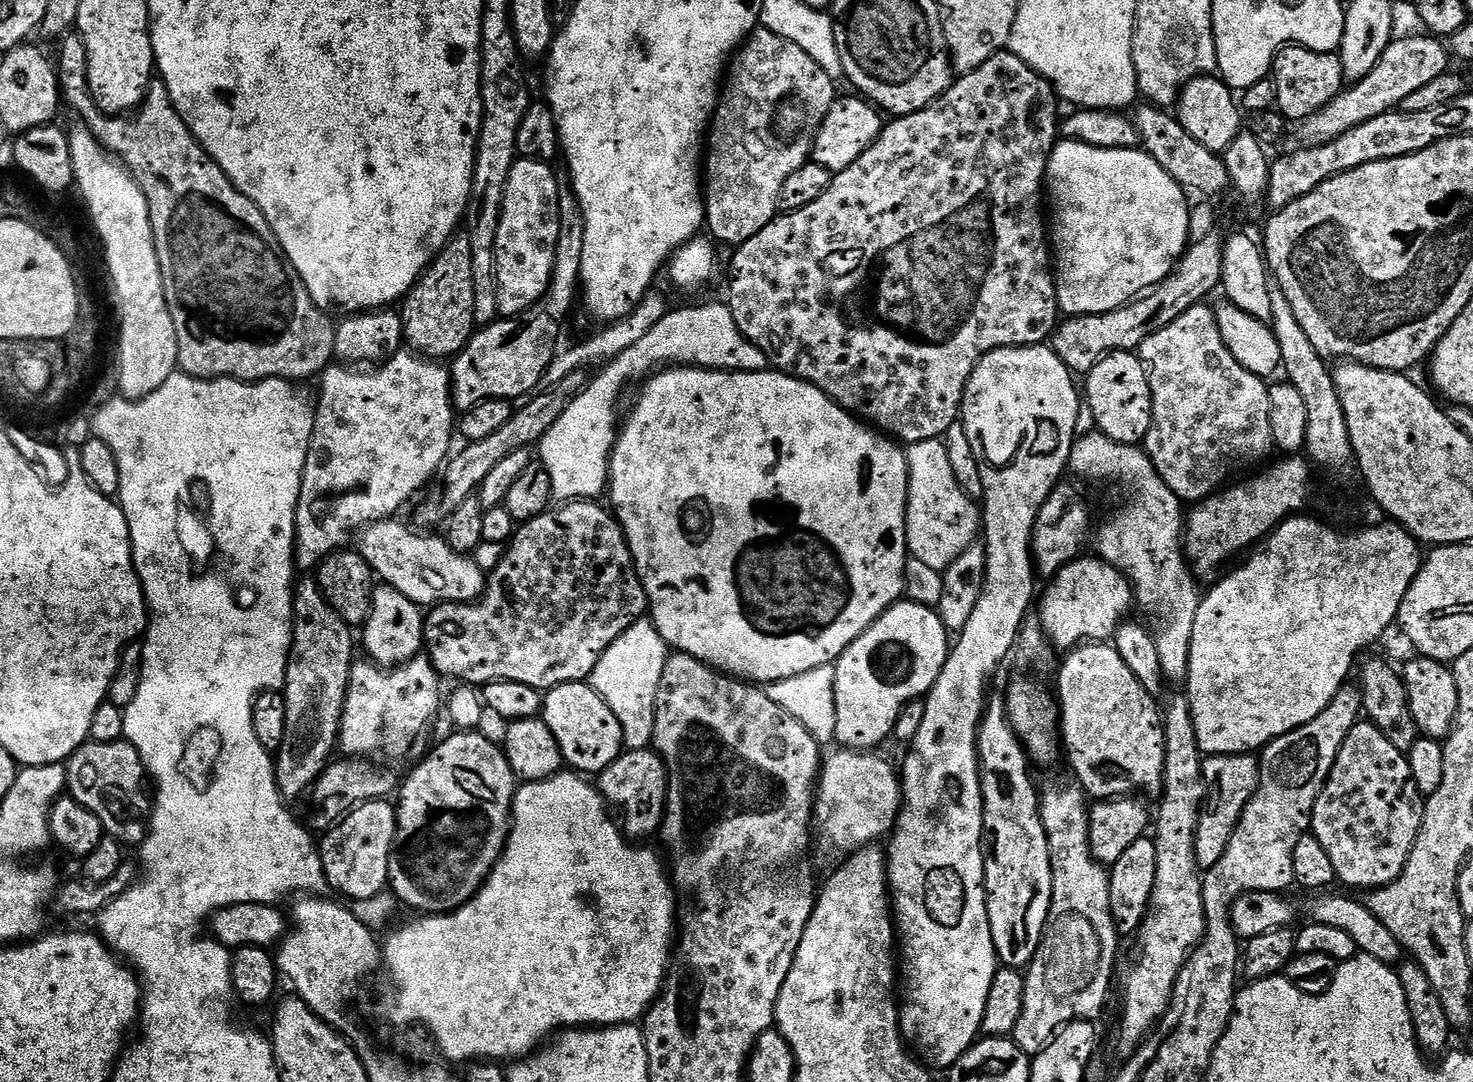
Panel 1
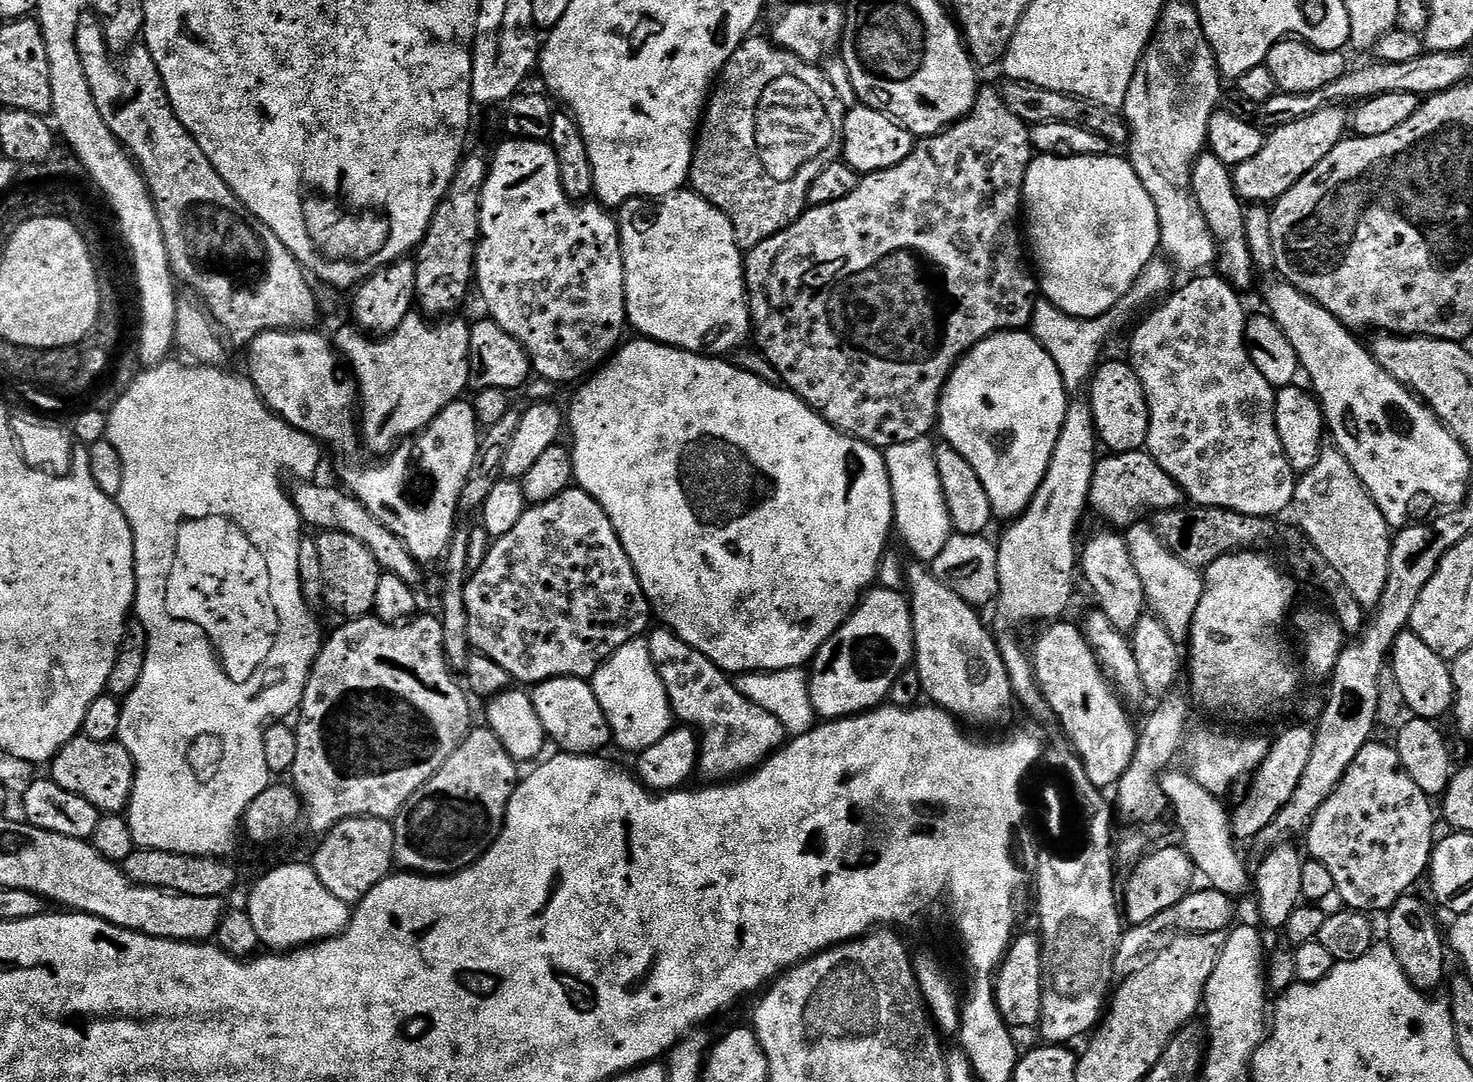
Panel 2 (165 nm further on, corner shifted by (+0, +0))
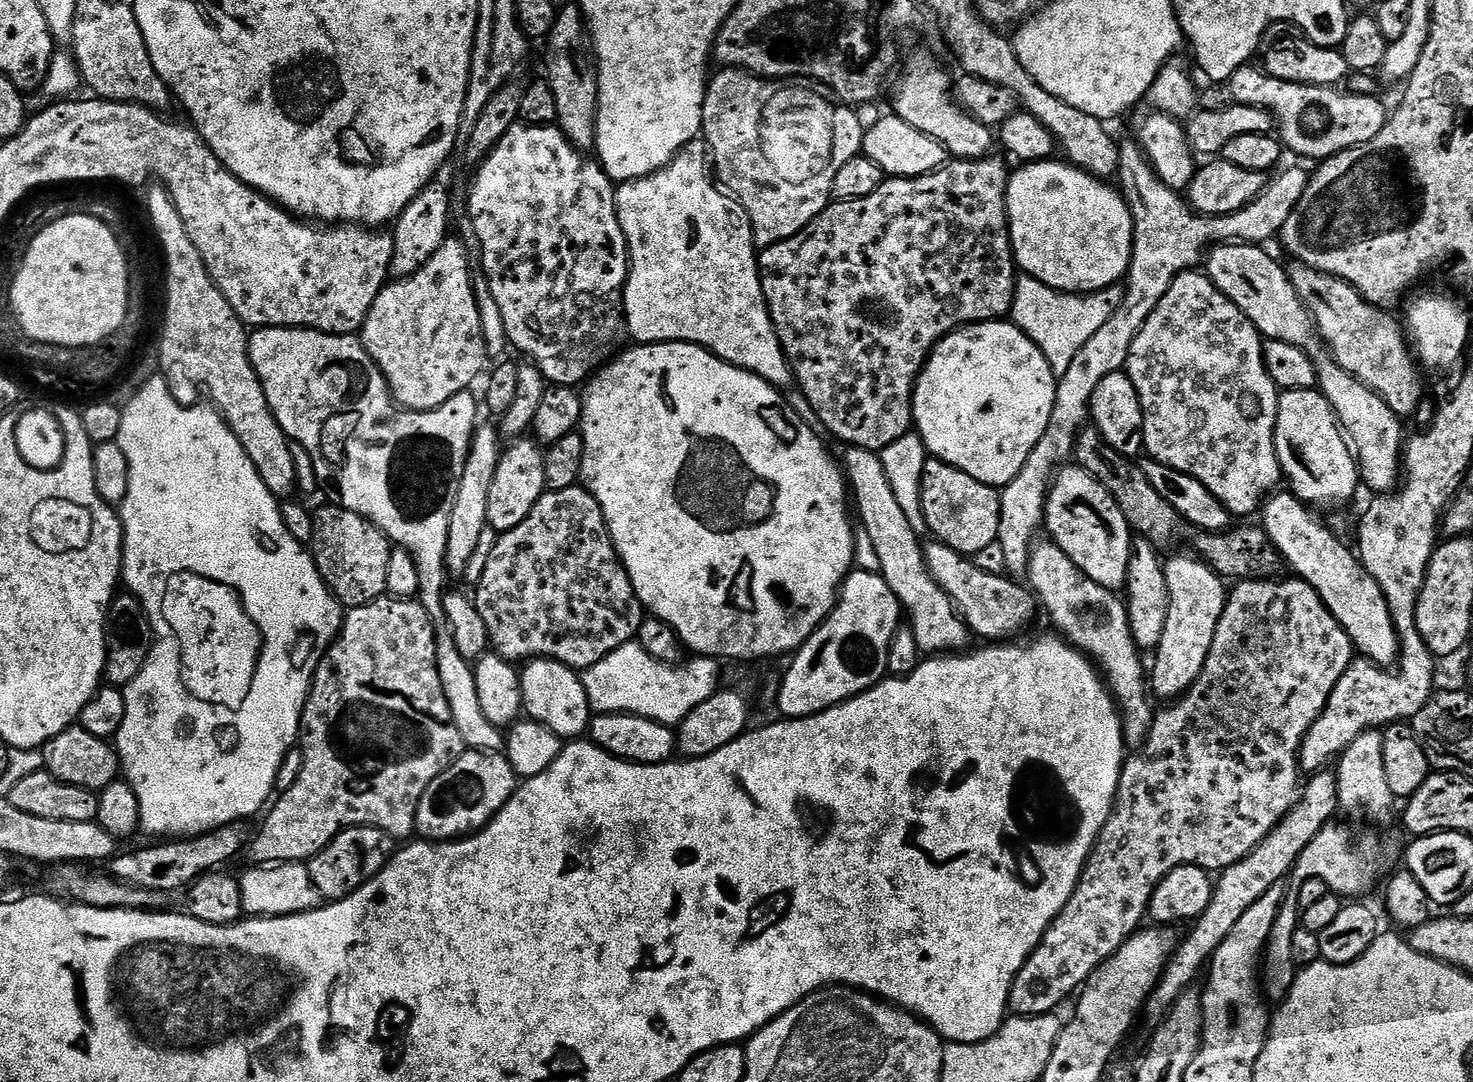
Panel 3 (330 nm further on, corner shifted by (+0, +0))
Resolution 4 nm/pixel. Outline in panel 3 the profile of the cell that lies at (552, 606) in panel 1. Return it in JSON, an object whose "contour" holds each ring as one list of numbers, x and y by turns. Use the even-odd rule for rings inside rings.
{"contour":[[583,486,558,490,557,492,545,491,544,495,538,498,534,510,530,510,530,514,525,520,518,522,518,526,514,526,514,530,499,533,490,550,486,570,482,570,482,578,475,581,474,588,476,588,474,599,478,606,478,614,482,614,482,619,486,621,491,651,497,652,503,660,513,662,527,662,543,658,545,660,557,660,560,664,573,670,583,670,594,666,602,658,606,658,606,654,618,650,618,646,633,643,636,638,636,631,640,629,641,622,646,619,646,609,636,596,634,586,628,577,628,571,620,563,620,555,616,552,614,542,610,538,602,510,596,499]]}

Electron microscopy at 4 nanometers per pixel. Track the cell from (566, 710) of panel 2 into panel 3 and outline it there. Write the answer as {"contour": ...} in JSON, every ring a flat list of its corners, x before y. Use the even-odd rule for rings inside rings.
{"contour":[[537,658,527,661,520,672,520,693,527,719,535,720,541,729,547,730,553,737,561,736,561,741,572,742,589,731,594,709,588,701,584,681,573,669,557,660]]}

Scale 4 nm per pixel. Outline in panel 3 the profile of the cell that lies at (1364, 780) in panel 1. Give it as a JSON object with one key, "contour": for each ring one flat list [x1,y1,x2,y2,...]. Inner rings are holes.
{"contour":[[1330,822,1315,836,1302,850,1296,865,1292,867,1290,881,1284,893,1284,901,1278,910,1278,918,1274,918,1274,926,1270,930,1270,938,1264,943,1262,953,1262,967,1258,972,1258,979,1262,991,1269,1001,1279,1002,1290,994,1296,981,1297,965,1292,962,1290,942,1298,927,1298,890,1302,882,1310,878,1322,878,1329,889,1341,898,1364,898,1367,892,1372,892,1397,867,1396,852,1379,844,1380,840,1374,833,1368,832,1358,844,1352,844,1352,836,1344,828,1339,828,1336,822],[1396,864,1396,865,1395,865],[1381,879,1381,880,1380,880],[1380,880,1380,881,1379,881]]}

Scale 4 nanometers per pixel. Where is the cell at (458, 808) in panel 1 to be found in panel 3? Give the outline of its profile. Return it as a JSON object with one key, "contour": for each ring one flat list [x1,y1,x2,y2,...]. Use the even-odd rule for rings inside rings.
{"contour":[[466,750,446,771,438,774,416,811,416,832,433,842,459,840,485,828,506,806,518,787,518,777,507,755]]}

